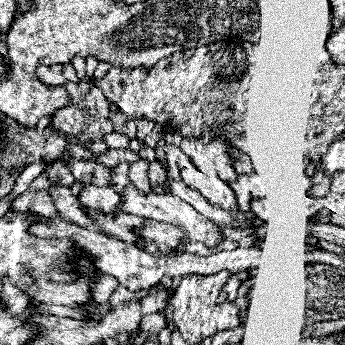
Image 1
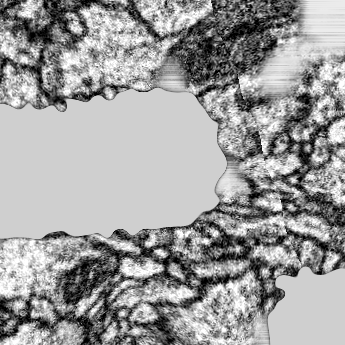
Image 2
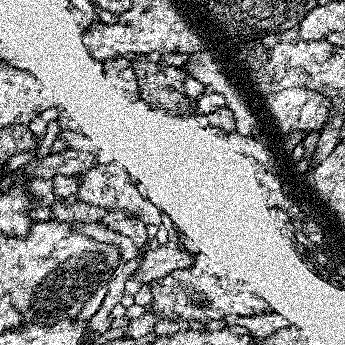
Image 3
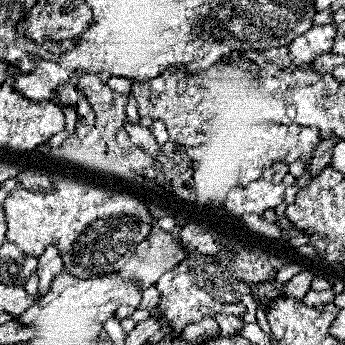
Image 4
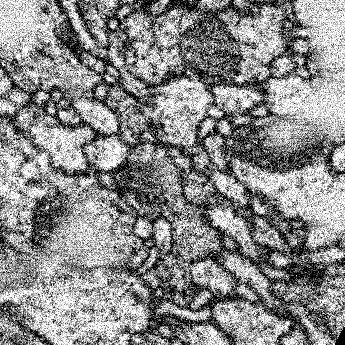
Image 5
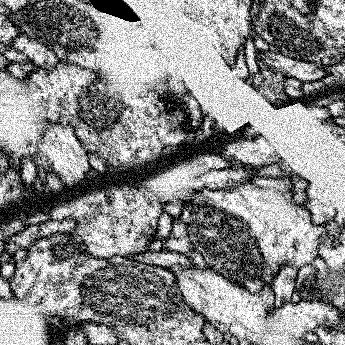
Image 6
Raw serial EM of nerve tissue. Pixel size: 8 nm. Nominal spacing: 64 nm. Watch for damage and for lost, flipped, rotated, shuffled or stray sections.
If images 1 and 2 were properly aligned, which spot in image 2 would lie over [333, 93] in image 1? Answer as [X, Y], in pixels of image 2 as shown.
[315, 68]

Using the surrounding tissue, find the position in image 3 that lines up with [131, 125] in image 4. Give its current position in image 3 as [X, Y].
[194, 89]

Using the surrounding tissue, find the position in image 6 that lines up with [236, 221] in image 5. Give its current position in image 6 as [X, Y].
[237, 159]

